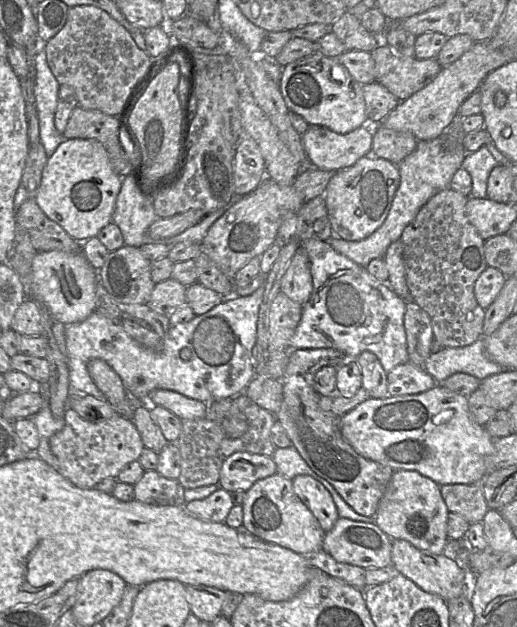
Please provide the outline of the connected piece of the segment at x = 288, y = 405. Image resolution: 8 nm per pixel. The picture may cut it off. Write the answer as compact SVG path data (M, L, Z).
M333 348L293 349L281 378L283 399L275 415L292 445L308 466L333 485L345 502L358 514L375 517L381 498L394 470L358 454L342 437L339 415L324 411L319 405L319 395L314 389L314 376L324 366L339 366L347 360Z

